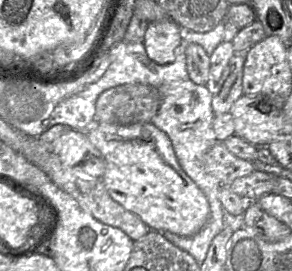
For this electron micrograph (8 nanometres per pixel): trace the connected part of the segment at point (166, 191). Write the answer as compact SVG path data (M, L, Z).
M150 122L95 123L87 135L105 161L102 182L113 200L138 216L150 231L193 236L209 217L209 203L196 183L180 167L165 132Z

